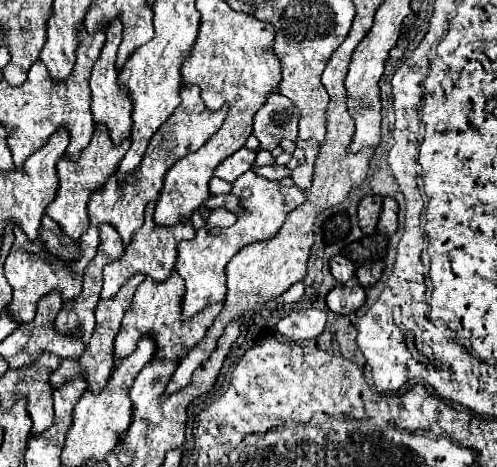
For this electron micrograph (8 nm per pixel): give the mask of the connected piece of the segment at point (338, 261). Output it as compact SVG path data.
M343 255L333 257L333 259L329 261L329 267L331 267L331 275L333 275L339 283L347 283L347 281L355 275L353 263L351 263L347 257L343 257Z

